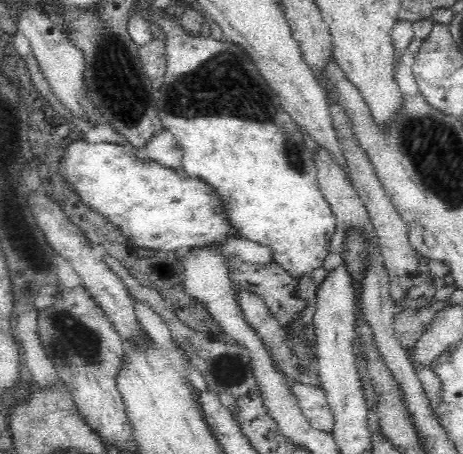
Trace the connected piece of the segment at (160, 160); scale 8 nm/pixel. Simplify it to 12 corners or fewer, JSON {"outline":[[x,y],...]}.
{"outline":[[169,130],[142,150],[146,159],[181,169],[183,153]]}

